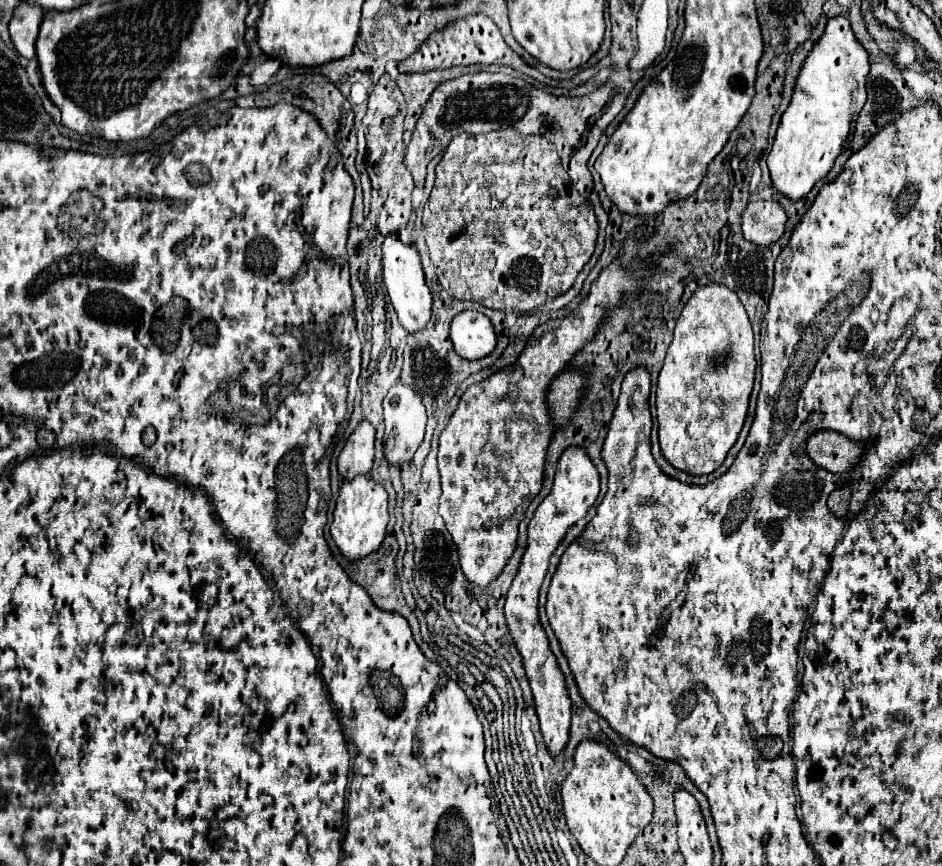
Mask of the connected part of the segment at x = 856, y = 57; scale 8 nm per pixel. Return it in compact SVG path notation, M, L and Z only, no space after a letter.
M845 17L829 19L823 35L803 61L791 103L781 115L773 147L767 157L773 187L787 199L803 199L815 183L831 171L835 159L845 151L853 123L867 99L867 73L869 55L857 43L849 21Z

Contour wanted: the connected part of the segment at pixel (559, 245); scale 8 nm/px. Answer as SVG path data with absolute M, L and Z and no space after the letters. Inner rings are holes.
M491 131L485 135L455 135L451 143L443 149L443 157L435 167L435 187L427 199L427 205L423 209L423 229L425 229L425 241L431 253L431 261L435 265L435 273L439 279L439 285L455 299L461 301L473 301L489 309L499 309L499 311L515 311L517 315L525 315L541 307L543 303L553 301L555 297L567 293L585 263L591 259L595 251L595 239L597 239L597 219L593 213L591 203L573 189L571 179L567 171L561 165L561 159L557 155L555 145L551 145L545 137L541 135L523 135L519 131Z

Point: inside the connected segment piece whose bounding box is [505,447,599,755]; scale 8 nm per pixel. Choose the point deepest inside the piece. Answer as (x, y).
(576, 486)

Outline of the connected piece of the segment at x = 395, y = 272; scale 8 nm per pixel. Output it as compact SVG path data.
M391 233L383 241L383 259L381 259L381 271L383 271L383 285L387 289L387 295L395 307L395 313L401 321L401 325L407 331L419 331L425 327L425 323L431 317L431 291L425 283L421 259L415 247L403 243L399 235Z

